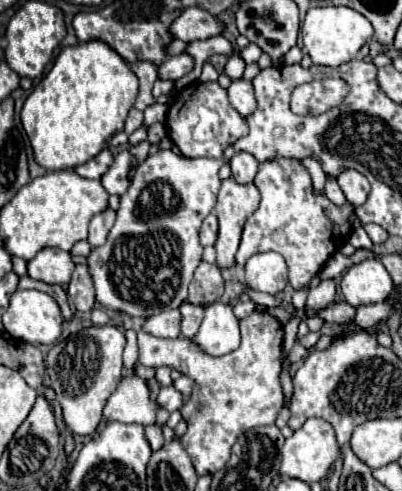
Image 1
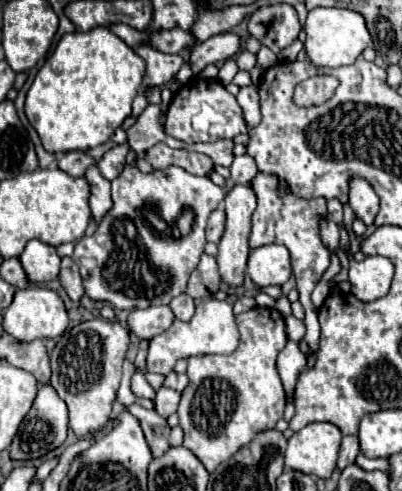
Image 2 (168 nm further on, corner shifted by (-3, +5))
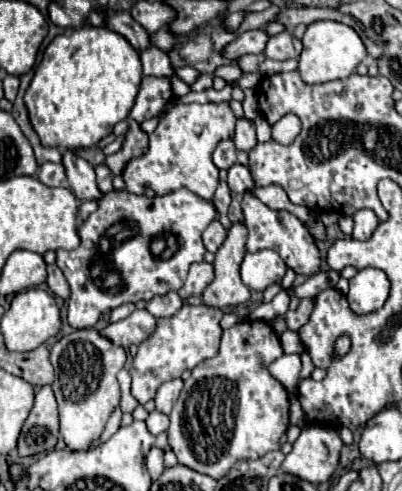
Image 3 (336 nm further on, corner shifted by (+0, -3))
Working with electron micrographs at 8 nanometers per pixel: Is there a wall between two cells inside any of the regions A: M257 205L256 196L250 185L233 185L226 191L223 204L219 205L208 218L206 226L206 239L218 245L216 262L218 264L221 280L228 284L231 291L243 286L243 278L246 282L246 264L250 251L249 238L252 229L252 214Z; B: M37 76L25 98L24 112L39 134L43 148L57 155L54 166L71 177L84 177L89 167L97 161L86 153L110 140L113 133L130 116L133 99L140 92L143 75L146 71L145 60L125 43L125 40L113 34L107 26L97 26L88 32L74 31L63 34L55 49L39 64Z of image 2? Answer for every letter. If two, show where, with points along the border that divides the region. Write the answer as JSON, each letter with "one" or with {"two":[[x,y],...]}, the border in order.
{"A":{"two":[[223,204],[225,224],[224,232],[217,242],[218,244]]},"B":{"two":[[85,151],[69,150],[56,154]]}}

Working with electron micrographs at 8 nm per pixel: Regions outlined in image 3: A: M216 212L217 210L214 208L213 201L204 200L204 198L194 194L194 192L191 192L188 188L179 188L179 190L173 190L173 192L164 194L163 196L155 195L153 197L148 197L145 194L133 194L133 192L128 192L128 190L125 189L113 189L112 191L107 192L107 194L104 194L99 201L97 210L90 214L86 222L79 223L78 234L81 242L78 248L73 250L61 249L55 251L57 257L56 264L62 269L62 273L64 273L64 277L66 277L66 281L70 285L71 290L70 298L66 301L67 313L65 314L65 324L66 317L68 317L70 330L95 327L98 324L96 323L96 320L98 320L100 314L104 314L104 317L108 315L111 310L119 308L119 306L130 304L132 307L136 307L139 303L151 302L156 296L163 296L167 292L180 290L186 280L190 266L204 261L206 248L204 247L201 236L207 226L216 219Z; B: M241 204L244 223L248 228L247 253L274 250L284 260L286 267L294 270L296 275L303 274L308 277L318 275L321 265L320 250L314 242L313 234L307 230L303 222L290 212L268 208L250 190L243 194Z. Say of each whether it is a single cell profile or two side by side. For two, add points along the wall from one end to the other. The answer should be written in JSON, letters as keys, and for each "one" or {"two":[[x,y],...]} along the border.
{"A":"one","B":"one"}

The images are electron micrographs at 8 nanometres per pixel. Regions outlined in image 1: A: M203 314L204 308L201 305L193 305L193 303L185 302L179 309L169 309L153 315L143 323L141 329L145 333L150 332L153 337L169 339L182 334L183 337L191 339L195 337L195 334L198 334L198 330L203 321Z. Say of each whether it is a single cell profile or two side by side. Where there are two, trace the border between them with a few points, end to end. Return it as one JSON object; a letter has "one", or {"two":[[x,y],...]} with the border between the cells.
{"A":{"two":[[179,309],[178,311],[182,317],[180,324],[181,333]]}}

